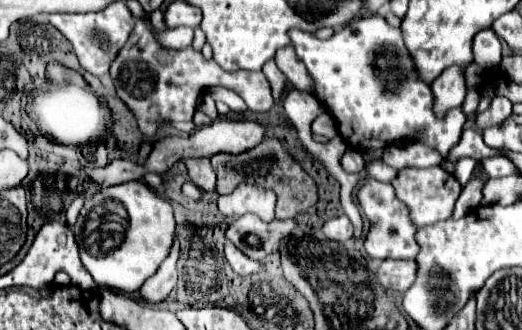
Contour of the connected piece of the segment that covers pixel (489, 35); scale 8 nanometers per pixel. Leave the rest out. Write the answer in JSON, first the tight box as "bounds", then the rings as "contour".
{"bounds":[473,29,501,69],"contour":[[[485,29],[485,31],[479,31],[475,35],[475,39],[473,39],[473,61],[483,69],[491,69],[491,67],[499,65],[501,41],[493,29]]]}

